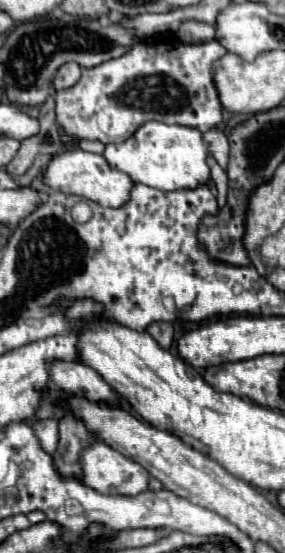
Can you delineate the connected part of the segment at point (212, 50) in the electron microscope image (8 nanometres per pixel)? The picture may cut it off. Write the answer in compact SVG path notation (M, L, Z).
M178 40L138 42L126 56L108 60L96 68L84 68L82 78L72 88L58 90L54 96L56 118L66 134L84 140L100 140L104 144L118 144L128 140L142 124L150 120L202 128L202 132L208 132L212 128L218 128L224 120L212 66L226 52L228 50L218 40L212 40L208 44L182 44Z

